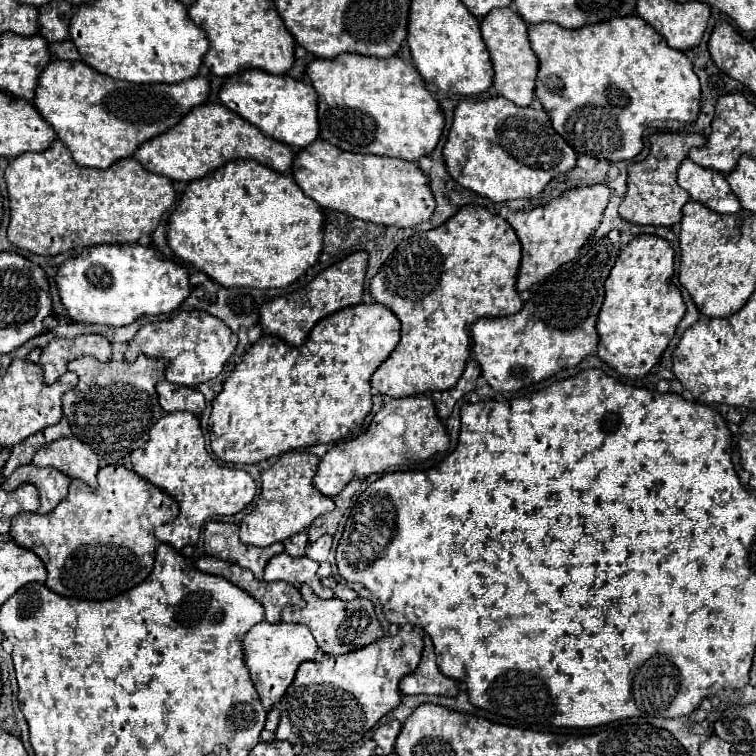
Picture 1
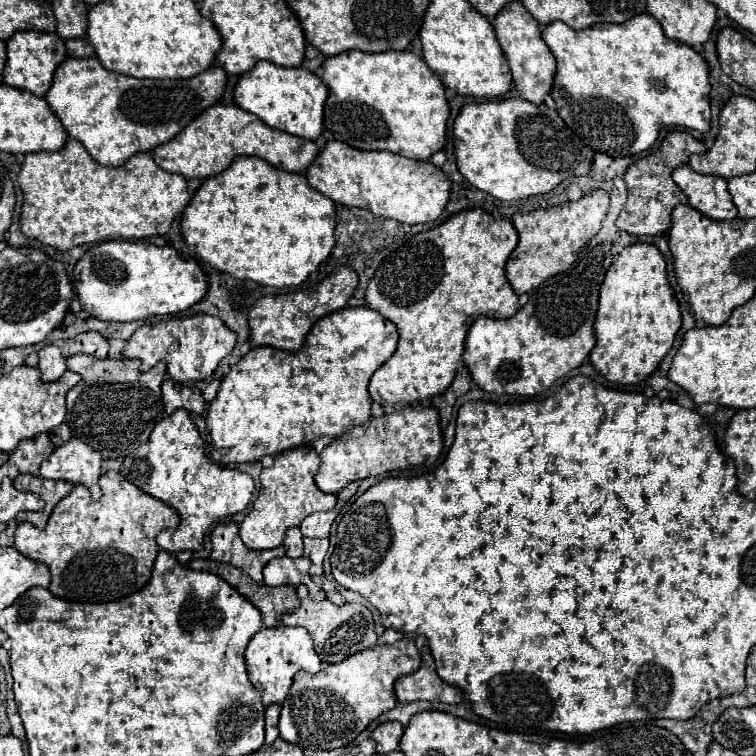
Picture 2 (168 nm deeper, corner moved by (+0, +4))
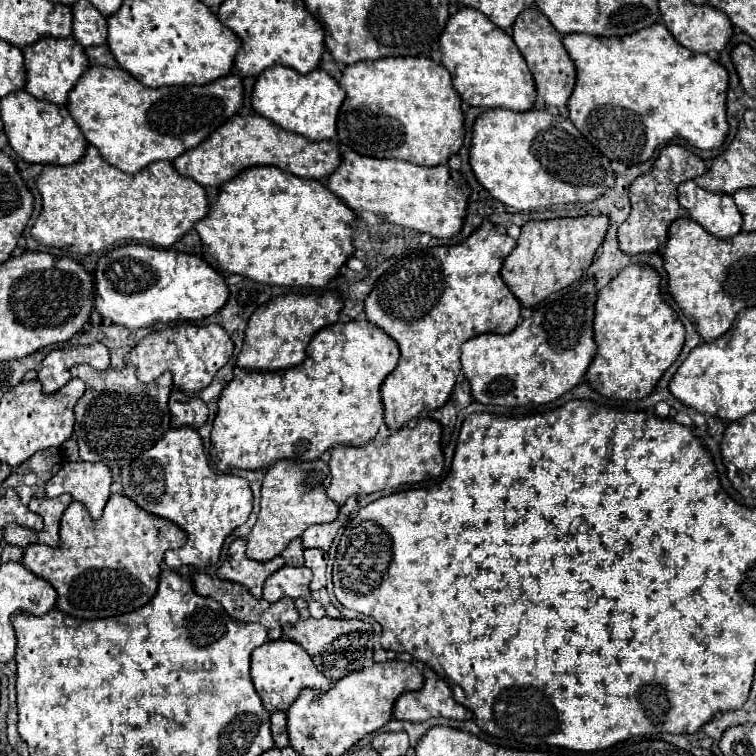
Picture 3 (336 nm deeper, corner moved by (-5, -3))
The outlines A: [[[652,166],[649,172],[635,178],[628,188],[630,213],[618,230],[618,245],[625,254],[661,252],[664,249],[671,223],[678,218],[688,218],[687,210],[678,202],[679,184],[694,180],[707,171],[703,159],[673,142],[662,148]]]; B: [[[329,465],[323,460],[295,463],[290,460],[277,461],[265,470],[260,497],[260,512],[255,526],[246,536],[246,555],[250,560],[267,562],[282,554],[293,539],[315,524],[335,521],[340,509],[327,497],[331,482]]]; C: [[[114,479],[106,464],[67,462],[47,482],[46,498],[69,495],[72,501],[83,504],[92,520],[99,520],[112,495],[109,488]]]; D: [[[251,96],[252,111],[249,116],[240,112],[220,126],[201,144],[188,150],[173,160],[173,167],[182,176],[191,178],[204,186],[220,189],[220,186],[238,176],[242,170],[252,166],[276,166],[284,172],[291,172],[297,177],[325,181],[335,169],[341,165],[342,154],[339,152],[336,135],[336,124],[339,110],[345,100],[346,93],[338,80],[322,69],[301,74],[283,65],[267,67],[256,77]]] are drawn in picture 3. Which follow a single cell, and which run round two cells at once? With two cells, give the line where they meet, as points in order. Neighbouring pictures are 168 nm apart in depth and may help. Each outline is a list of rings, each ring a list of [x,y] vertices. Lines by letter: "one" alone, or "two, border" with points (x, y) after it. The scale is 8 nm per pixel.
A: one
B: one
C: one
D: two, border (252, 111), (270, 119), (284, 129), (304, 135), (309, 139), (332, 139)

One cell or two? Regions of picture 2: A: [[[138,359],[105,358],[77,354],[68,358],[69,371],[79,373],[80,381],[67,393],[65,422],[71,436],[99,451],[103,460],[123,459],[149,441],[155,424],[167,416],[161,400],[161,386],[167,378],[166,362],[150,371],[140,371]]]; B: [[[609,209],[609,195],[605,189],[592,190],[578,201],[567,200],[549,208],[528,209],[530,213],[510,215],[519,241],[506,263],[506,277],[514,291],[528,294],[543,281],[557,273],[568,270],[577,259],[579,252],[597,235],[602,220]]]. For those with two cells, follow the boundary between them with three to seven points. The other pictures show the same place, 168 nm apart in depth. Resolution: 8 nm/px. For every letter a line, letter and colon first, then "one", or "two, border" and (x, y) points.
A: one
B: one

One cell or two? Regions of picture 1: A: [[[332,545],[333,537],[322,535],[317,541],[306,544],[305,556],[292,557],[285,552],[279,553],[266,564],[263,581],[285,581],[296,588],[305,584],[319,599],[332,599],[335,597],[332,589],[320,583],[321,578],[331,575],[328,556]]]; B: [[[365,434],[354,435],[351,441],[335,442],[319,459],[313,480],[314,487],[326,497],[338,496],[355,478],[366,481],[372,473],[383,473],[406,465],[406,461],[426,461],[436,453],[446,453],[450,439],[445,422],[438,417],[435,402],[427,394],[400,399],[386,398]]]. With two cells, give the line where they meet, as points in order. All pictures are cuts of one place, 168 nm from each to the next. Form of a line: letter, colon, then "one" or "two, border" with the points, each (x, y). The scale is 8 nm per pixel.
A: two, border (305, 556), (317, 562), (316, 574), (320, 578)
B: one

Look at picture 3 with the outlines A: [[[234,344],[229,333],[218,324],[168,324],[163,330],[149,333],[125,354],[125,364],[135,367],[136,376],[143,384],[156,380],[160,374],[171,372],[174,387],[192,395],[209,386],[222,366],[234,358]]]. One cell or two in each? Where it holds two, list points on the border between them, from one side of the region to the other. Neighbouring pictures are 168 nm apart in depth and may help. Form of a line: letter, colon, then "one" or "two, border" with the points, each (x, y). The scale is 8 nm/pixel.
A: one

